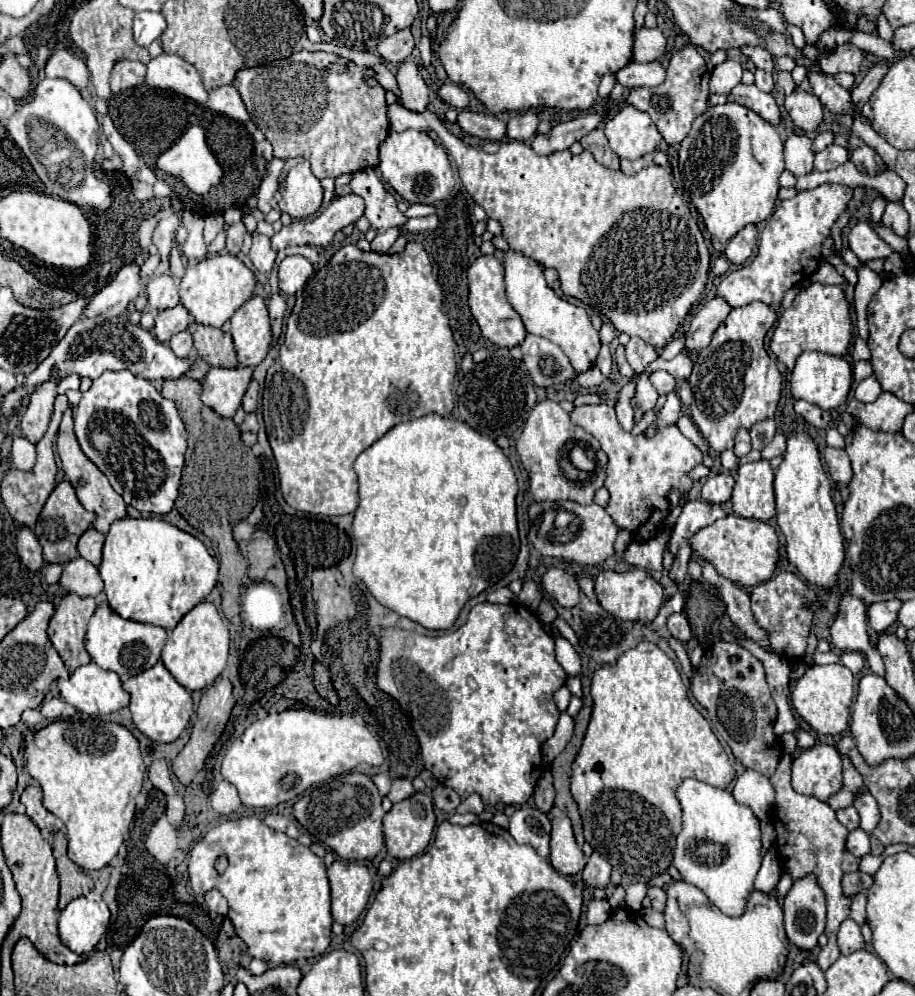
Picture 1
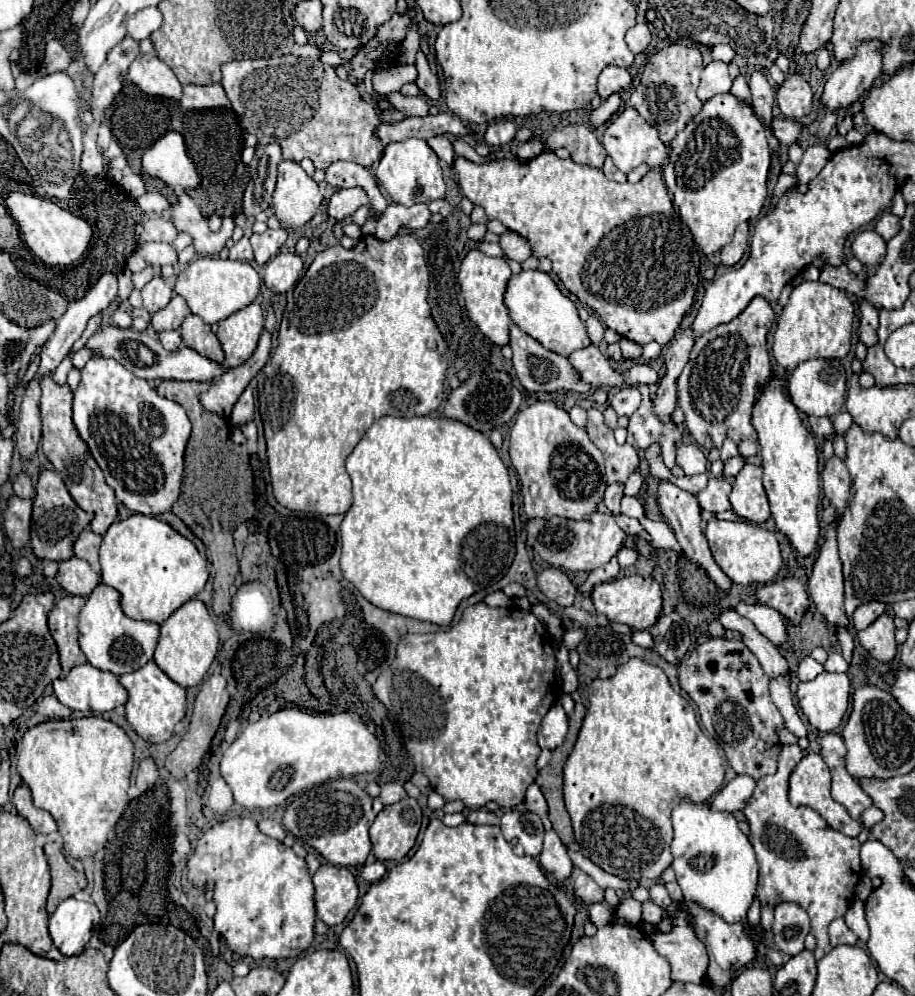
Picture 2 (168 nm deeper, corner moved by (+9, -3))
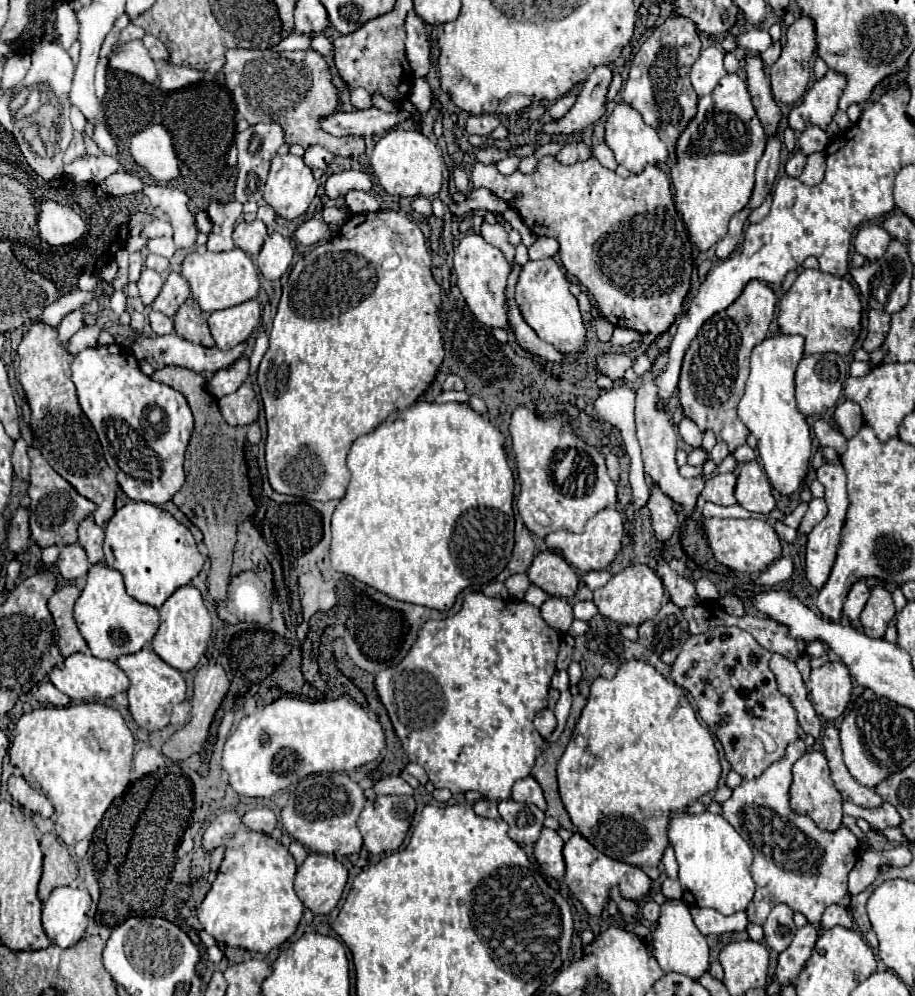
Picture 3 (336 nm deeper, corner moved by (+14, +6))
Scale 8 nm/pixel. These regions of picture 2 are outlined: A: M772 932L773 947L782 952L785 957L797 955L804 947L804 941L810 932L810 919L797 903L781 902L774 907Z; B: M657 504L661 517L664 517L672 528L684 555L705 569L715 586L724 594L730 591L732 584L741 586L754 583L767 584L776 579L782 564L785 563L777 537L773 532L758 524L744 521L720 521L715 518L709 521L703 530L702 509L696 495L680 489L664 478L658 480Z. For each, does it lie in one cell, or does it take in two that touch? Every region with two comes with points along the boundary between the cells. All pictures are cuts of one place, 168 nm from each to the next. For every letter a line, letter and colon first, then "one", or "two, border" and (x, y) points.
A: one
B: two, border (704, 530), (714, 561), (732, 583)

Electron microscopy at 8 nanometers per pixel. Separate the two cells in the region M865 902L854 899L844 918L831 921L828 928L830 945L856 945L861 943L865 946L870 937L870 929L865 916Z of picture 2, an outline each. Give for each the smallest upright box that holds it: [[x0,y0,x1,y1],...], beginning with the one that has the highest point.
[[845,899,870,946],[828,918,859,947]]

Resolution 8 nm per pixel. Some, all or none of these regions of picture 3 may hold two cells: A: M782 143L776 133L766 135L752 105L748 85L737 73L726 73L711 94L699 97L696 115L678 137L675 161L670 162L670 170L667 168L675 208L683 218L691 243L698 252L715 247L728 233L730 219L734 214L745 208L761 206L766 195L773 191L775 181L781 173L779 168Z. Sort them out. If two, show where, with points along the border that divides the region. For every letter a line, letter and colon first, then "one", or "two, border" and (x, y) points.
A: two, border (767, 135), (763, 153), (755, 165), (754, 185), (748, 207)

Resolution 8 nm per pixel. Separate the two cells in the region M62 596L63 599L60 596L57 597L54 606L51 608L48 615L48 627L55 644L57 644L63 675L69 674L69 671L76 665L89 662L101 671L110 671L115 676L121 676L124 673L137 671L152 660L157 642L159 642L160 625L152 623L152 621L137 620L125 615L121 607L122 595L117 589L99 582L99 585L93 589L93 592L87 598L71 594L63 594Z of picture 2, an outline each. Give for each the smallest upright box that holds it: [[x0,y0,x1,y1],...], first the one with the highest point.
[[78,583,160,676],[48,594,87,675]]

